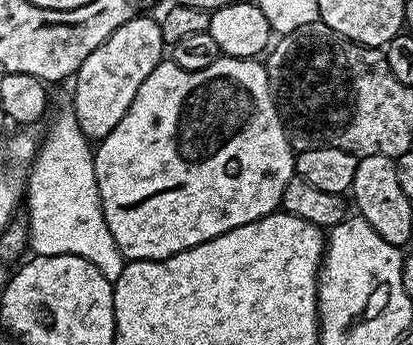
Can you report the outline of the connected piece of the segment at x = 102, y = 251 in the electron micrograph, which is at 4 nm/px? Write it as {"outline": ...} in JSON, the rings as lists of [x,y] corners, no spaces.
{"outline":[[[69,109],[55,112],[46,139],[37,147],[24,186],[24,210],[25,206],[28,246],[35,255],[80,256],[92,263],[111,284],[118,279],[124,259],[104,220],[94,150],[91,141],[80,133],[78,122]]]}

